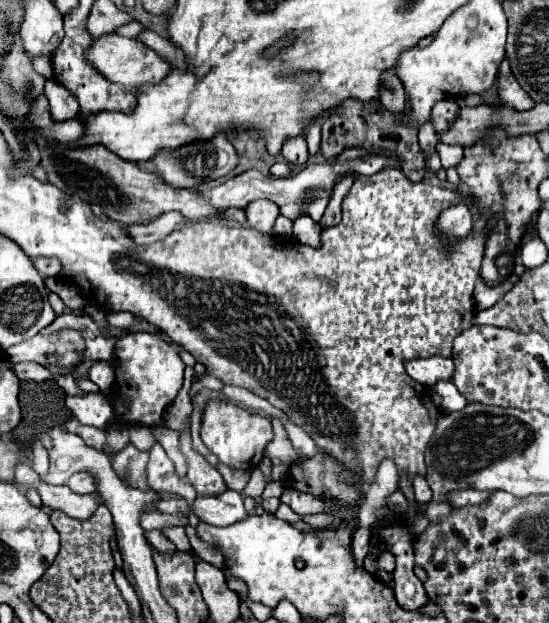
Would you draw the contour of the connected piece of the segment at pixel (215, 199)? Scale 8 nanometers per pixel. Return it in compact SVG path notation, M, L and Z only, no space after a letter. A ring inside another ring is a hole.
M370 157L370 159L356 159L356 161L348 161L348 163L324 163L324 165L308 165L304 167L300 173L296 173L294 177L272 177L272 175L264 175L256 169L244 171L236 177L230 177L228 181L204 191L202 195L210 201L212 207L216 209L228 208L246 208L246 205L254 199L272 199L274 203L278 203L280 213L296 219L300 217L300 211L306 211L316 223L322 219L324 209L328 205L328 189L332 189L332 181L336 181L336 177L340 177L340 173L358 173L358 175L374 175L386 167L394 167L400 169L400 161L394 157Z

